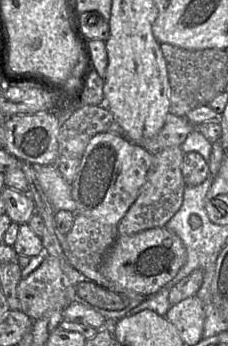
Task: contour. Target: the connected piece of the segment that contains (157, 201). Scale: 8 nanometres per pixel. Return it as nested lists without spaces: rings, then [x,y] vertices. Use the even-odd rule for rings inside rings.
[[[171,146],[153,154],[146,181],[135,202],[118,223],[121,235],[132,235],[147,229],[163,227],[177,213],[183,202],[185,182],[182,176],[184,153],[181,146]]]

